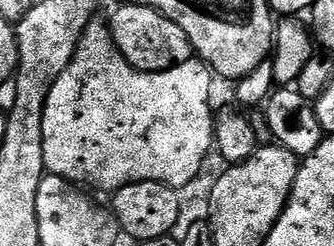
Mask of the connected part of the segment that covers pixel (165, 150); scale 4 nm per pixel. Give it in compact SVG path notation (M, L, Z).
M95 20L88 24L86 31L82 33L82 38L78 41L78 50L74 53L74 58L60 72L56 84L52 84L52 92L48 92L48 100L44 108L44 164L46 173L55 174L61 178L67 178L72 183L83 184L87 182L90 186L95 186L98 190L107 190L113 192L124 188L128 184L137 182L159 182L165 186L183 188L202 170L202 165L206 162L206 153L215 149L214 144L214 119L215 111L210 111L210 78L212 71L205 62L201 60L191 60L173 66L170 70L161 70L160 72L144 72L138 70L135 66L130 66L128 60L124 60L114 42L110 39L110 28L105 21Z

